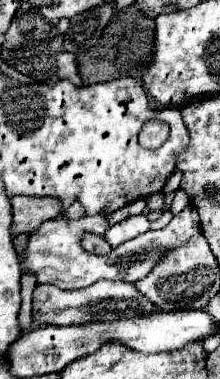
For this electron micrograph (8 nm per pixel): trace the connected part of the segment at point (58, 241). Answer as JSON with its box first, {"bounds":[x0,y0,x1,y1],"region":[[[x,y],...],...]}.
{"bounds":[18,205,200,289],"region":[[[186,205],[160,231],[146,231],[140,237],[114,247],[114,251],[110,251],[108,255],[102,255],[102,257],[84,251],[78,241],[82,231],[84,229],[88,231],[88,227],[90,225],[84,219],[72,221],[62,215],[56,219],[44,221],[42,227],[28,233],[24,253],[18,255],[20,265],[36,275],[38,285],[46,283],[46,285],[56,285],[60,289],[82,289],[82,287],[96,283],[98,279],[120,279],[120,281],[134,283],[134,281],[144,279],[168,251],[188,243],[188,239],[192,239],[192,235],[200,233],[200,219],[196,215],[196,209],[192,205]]]}

